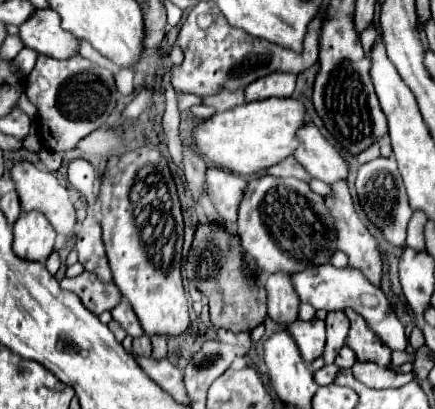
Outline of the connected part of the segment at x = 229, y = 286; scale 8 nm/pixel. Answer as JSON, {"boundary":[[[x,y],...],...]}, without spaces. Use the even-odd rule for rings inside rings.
{"boundary":[[[198,221],[198,227],[194,231],[194,241],[186,259],[186,277],[202,291],[202,295],[208,297],[210,305],[210,321],[218,327],[226,327],[234,333],[238,331],[250,331],[256,325],[260,325],[266,315],[268,315],[268,305],[266,305],[266,287],[264,283],[256,277],[252,281],[246,279],[244,273],[244,249],[240,245],[238,233],[230,225],[216,225],[212,221]]]}

